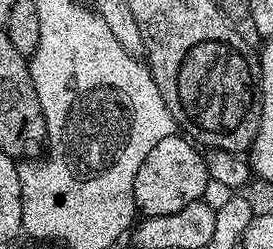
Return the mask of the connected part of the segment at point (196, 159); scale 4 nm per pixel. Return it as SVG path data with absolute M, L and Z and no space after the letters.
M172 133L161 140L140 166L134 185L134 204L150 220L180 212L188 204L199 201L208 185L203 151L191 139Z

